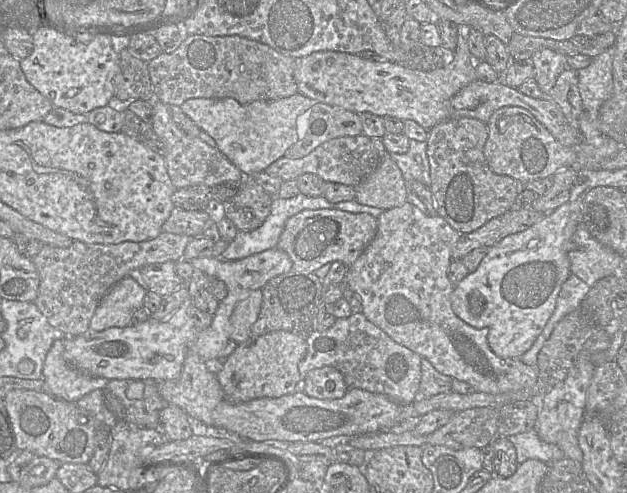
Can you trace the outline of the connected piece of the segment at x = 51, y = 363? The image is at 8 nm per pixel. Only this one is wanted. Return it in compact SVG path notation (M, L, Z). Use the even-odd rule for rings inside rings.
M66 338L54 341L50 347L43 365L42 379L54 397L76 403L94 390L104 390L109 380L71 366L63 357Z

